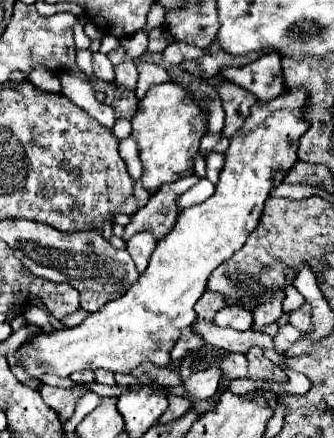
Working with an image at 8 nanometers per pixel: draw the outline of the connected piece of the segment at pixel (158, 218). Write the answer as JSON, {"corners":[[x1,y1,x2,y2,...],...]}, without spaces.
{"corners":[[188,176,178,180,178,184,164,184,162,188,158,188,158,192,150,196,148,204,132,216,130,224,126,226,124,240,142,230,150,230,158,238,166,236,166,232,170,232,176,220,176,196,186,192,196,182,198,182,196,176]]}

